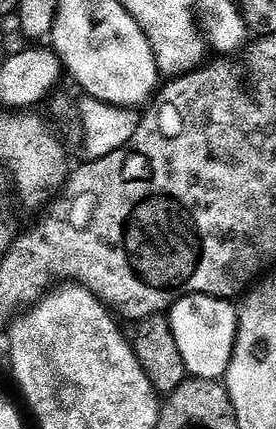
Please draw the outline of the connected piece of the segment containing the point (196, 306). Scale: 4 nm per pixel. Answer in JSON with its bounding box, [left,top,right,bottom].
[169,293,240,381]

